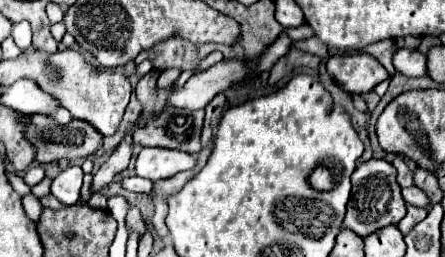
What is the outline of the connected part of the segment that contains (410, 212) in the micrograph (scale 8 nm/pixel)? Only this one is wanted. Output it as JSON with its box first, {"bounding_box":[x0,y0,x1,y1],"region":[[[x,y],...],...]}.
{"bounding_box":[397,206,427,236],"region":[[[407,206],[407,214],[405,214],[405,218],[397,224],[397,228],[401,230],[403,236],[407,236],[407,234],[411,232],[411,228],[413,228],[417,222],[421,222],[425,216],[427,216],[427,210],[425,210],[425,208]]]}

